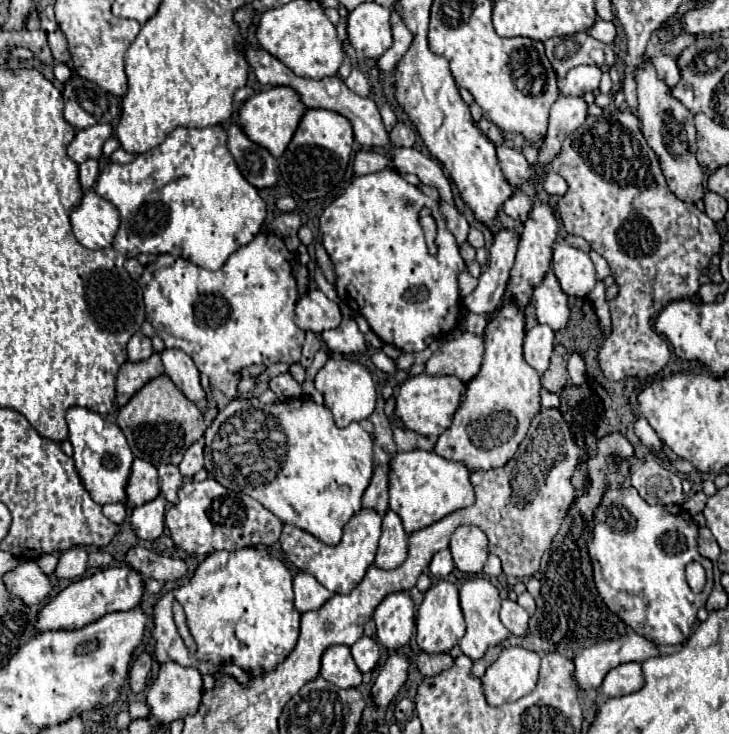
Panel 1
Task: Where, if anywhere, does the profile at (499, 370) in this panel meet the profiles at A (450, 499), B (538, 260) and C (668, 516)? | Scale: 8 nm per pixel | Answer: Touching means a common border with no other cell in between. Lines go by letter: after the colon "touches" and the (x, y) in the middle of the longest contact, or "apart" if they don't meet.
A: touches (452, 460)
B: touches (515, 300)
C: apart

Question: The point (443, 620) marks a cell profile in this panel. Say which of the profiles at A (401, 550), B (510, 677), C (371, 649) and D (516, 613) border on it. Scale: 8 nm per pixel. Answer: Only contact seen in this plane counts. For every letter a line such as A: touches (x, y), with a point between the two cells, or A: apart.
A: apart
B: apart
C: apart
D: apart

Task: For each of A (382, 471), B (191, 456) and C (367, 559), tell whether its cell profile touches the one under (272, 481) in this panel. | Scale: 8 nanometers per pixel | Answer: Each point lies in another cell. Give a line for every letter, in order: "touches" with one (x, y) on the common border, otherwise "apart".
A: touches (368, 484)
B: touches (203, 452)
C: touches (319, 538)

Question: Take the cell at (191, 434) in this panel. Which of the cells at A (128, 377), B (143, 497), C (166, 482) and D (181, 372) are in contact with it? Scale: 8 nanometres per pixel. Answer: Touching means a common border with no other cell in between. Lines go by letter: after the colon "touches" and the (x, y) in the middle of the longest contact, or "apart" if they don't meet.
A: touches (140, 388)
B: touches (147, 461)
C: touches (167, 463)
D: touches (181, 390)

